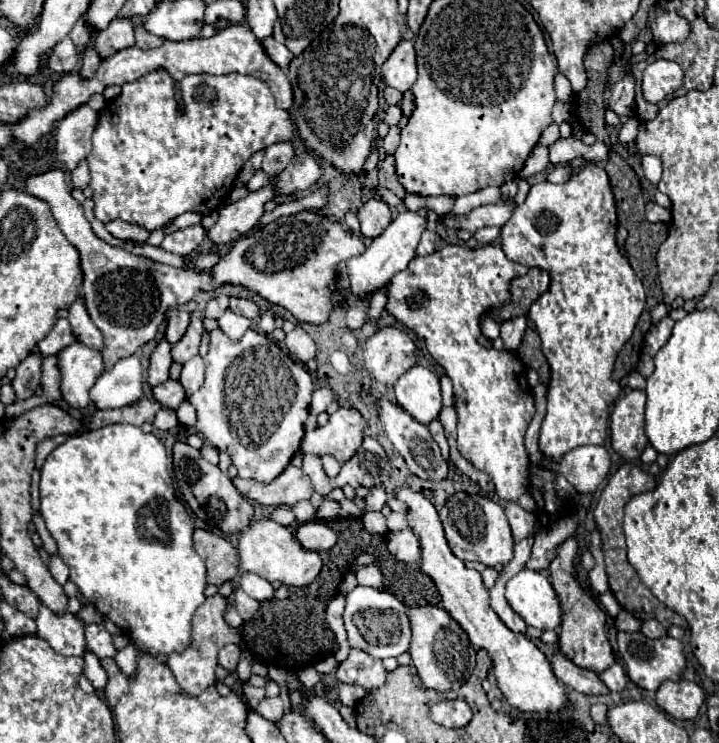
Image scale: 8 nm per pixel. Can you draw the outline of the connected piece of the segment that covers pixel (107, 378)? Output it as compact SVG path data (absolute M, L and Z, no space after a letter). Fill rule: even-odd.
M131 355L131 357L117 361L115 367L105 371L89 391L89 397L91 397L91 403L95 409L125 407L125 405L139 401L141 395L143 395L143 373L141 373L141 363L139 363L137 355Z

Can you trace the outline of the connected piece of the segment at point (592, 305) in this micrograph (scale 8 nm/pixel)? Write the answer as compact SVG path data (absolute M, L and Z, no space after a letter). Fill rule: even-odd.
M591 163L579 173L573 173L563 185L533 185L523 207L515 207L499 235L501 247L511 261L539 267L551 277L551 287L529 309L529 319L537 327L543 353L551 365L547 413L539 433L539 449L551 459L559 459L563 453L581 445L601 445L607 435L609 407L621 393L621 385L613 383L611 371L617 353L633 335L635 323L645 307L645 289L629 261L619 253L615 231L617 209L607 171L603 165Z

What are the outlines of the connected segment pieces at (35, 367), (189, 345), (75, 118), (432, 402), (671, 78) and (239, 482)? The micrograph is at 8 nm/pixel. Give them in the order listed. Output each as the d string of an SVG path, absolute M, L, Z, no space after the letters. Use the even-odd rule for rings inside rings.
M39 351L31 353L17 365L17 375L11 381L17 399L29 399L35 393L35 387L41 383L41 355Z
M193 311L191 313L191 323L189 323L185 335L181 337L179 343L173 345L173 351L171 351L173 359L179 361L179 363L185 363L193 355L197 355L203 331L205 331L205 327L203 327L203 313L201 311Z
M81 105L73 113L69 113L65 119L57 125L57 137L55 137L55 153L59 163L73 171L91 151L91 133L97 123L97 111L93 111L89 105Z
M415 365L403 373L393 391L397 403L401 403L401 407L417 419L417 423L429 425L443 409L439 377L421 365Z
M653 61L643 73L643 97L651 103L659 103L669 93L677 91L683 83L683 71L673 61Z
M291 465L271 483L261 483L255 479L241 479L241 477L235 477L233 483L241 495L271 507L281 507L281 505L293 507L297 501L309 499L313 493L309 477L299 467Z

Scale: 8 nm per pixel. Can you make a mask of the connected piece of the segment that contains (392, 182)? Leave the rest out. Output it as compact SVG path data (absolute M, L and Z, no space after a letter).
M387 155L385 157L385 161L381 163L381 167L379 167L379 185L381 187L387 187L387 189L391 189L397 197L405 197L407 195L407 191L401 187L401 183L397 181L397 175L395 175L395 157L393 155Z

